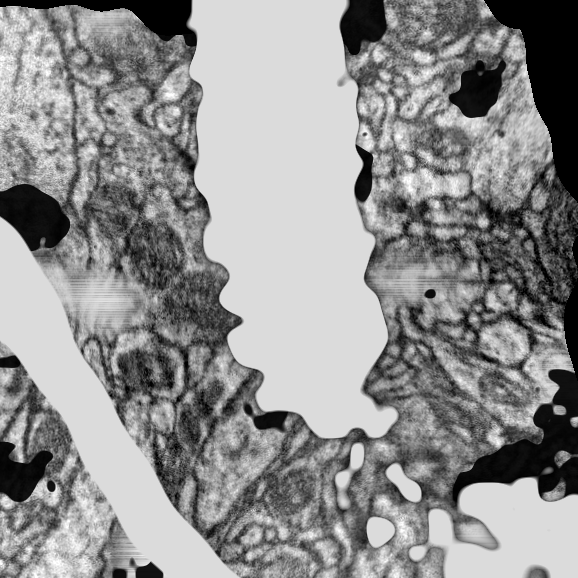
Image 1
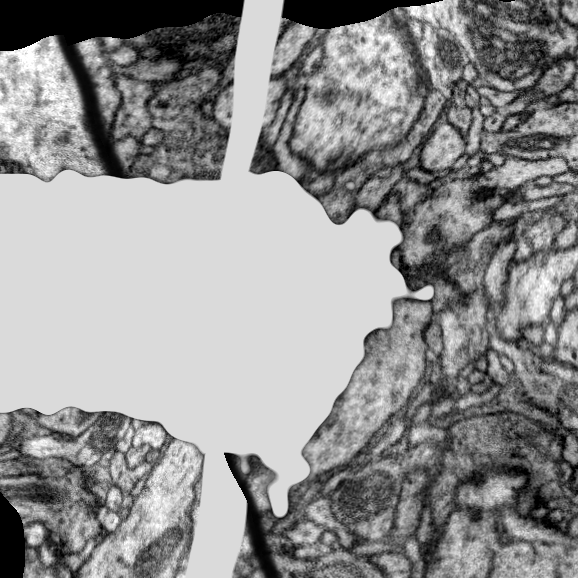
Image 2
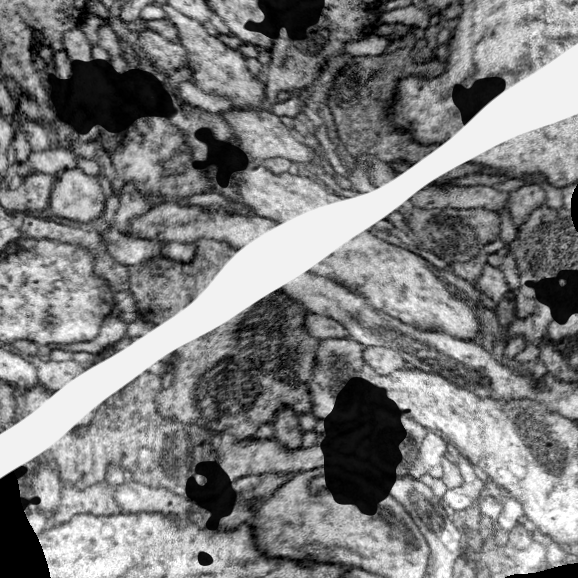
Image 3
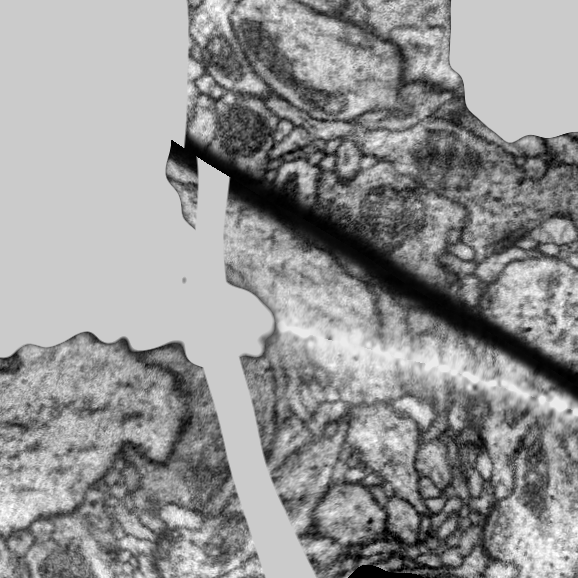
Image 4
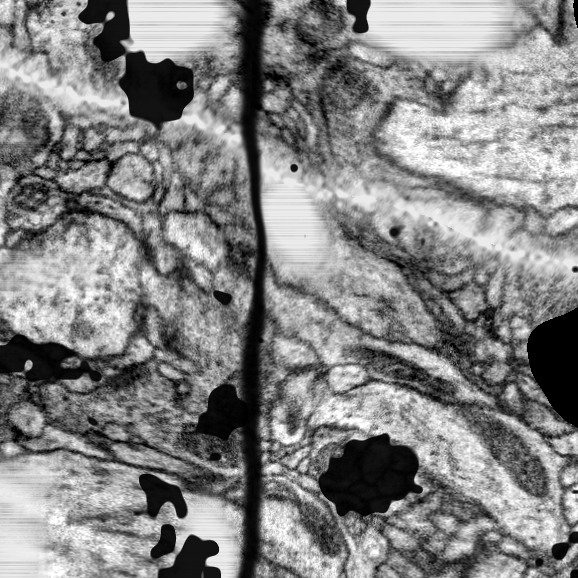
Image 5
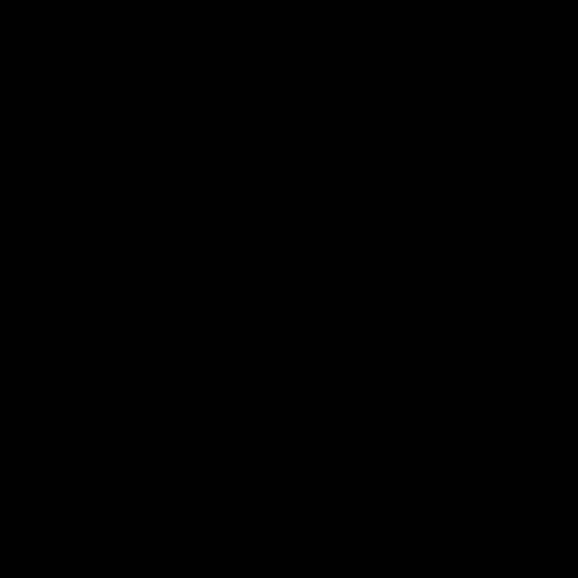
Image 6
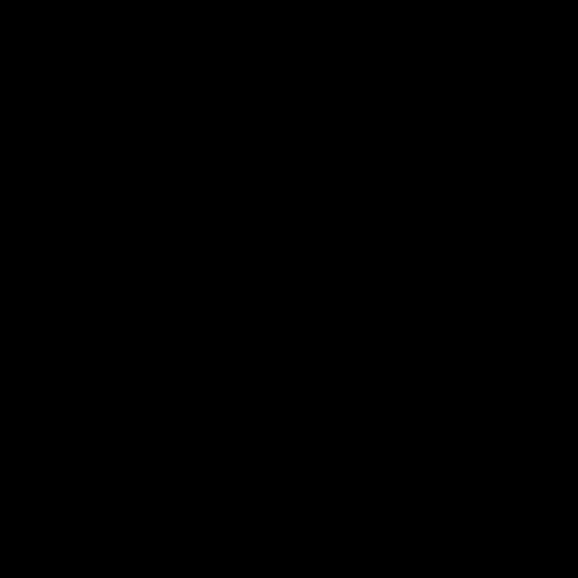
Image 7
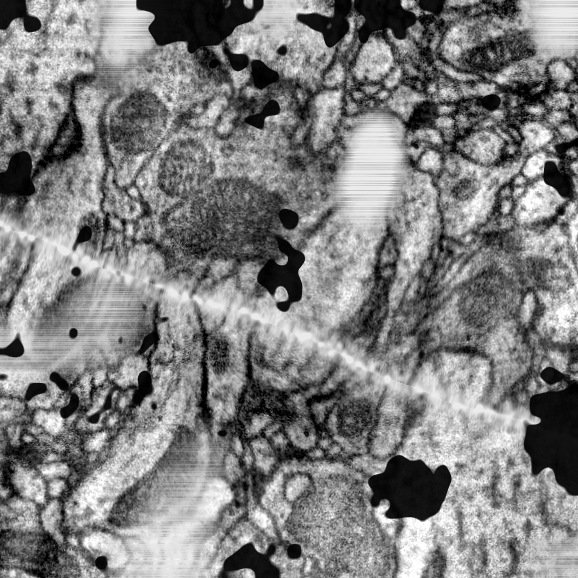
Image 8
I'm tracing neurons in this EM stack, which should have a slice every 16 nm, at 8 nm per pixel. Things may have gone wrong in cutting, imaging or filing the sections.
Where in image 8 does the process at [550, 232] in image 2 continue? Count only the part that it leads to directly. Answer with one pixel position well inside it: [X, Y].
[483, 146]

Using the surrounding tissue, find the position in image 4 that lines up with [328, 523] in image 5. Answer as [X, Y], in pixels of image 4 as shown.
[253, 53]

